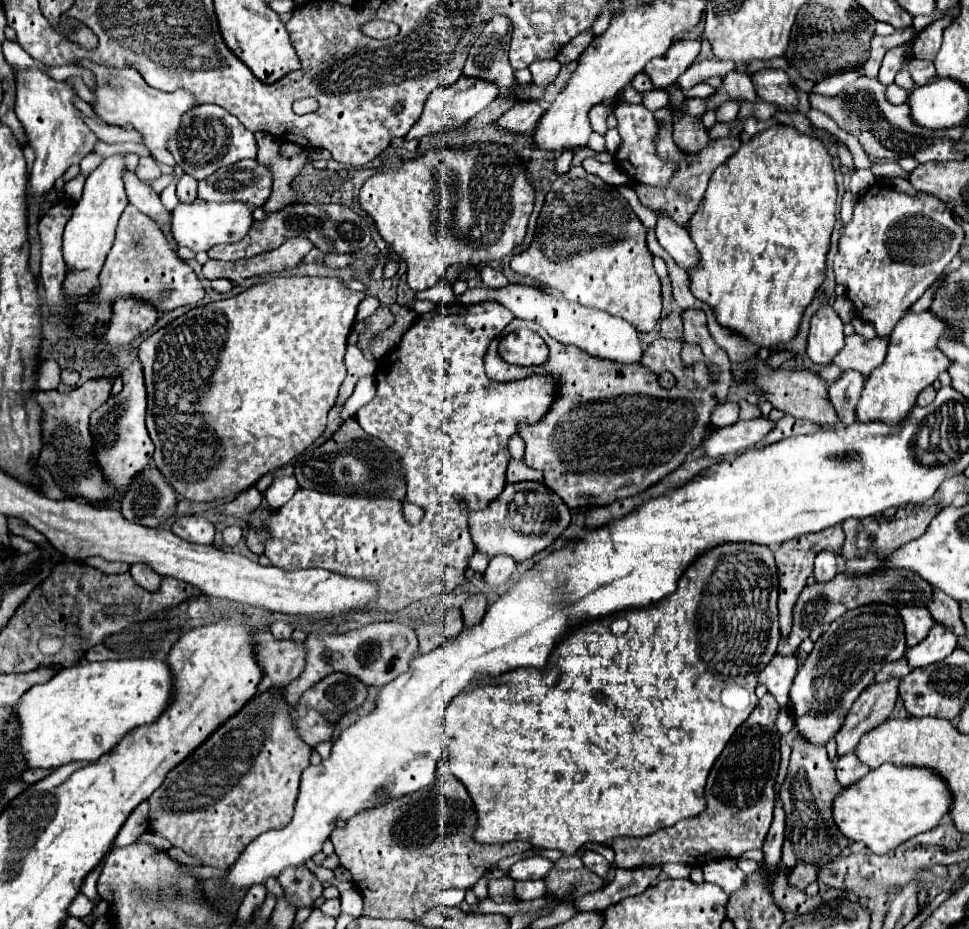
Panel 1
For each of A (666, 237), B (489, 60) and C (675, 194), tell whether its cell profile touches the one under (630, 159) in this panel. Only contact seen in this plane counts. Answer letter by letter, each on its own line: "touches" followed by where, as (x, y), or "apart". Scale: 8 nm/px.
A: apart
B: apart
C: touches (660, 159)

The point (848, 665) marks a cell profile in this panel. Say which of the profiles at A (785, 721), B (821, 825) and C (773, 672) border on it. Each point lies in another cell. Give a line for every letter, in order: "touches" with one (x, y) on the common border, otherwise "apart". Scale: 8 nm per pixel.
A: touches (793, 717)
B: touches (808, 740)
C: touches (791, 685)

